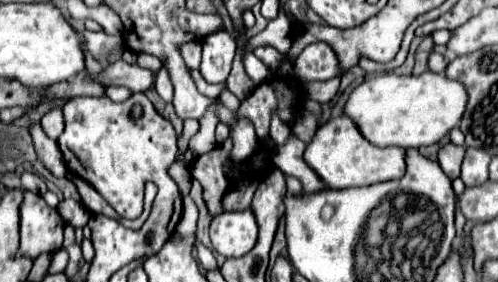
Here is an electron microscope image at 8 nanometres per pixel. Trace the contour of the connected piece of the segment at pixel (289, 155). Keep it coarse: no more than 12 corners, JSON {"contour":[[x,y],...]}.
{"contour":[[290,137],[272,163],[296,177],[306,193],[326,189],[304,161],[306,143]]}

